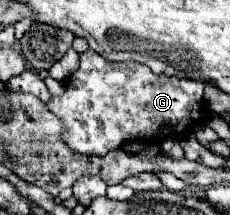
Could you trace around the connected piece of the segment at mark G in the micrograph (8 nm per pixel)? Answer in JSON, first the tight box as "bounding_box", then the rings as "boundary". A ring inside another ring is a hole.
{"bounding_box":[45,50,203,156],"boundary":[[[87,50],[79,54],[81,64],[79,68],[69,76],[65,94],[53,96],[49,102],[45,102],[47,110],[51,110],[55,116],[59,116],[63,124],[63,142],[73,150],[81,154],[95,154],[103,156],[111,150],[119,150],[125,142],[133,140],[143,140],[147,144],[153,142],[163,142],[167,136],[181,136],[181,134],[157,134],[163,126],[169,126],[177,132],[183,132],[193,120],[199,120],[203,116],[203,82],[195,80],[183,80],[175,76],[163,76],[163,74],[153,74],[147,66],[143,64],[109,64],[103,56],[99,56],[93,50]]]}

